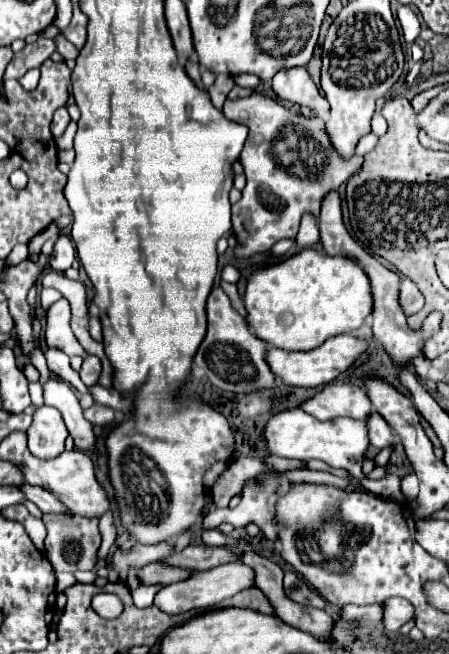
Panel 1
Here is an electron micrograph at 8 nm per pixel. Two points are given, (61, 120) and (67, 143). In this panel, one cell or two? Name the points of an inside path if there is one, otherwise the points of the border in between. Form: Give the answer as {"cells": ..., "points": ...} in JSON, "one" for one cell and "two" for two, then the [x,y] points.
{"cells":"two","points":[[56,140],[64,135],[64,132],[67,130],[67,127],[69,126],[69,123],[72,120]]}

